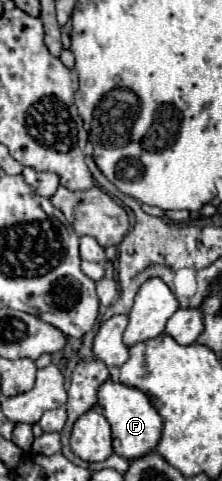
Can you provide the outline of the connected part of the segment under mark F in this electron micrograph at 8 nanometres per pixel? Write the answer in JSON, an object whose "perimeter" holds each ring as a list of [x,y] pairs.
{"perimeter":[[[110,379],[102,383],[98,389],[98,405],[102,407],[104,417],[112,425],[114,453],[118,453],[120,457],[128,457],[128,461],[132,461],[136,457],[142,457],[144,453],[148,453],[148,449],[154,449],[158,445],[160,435],[162,435],[162,419],[140,389],[128,387],[120,381]]]}

